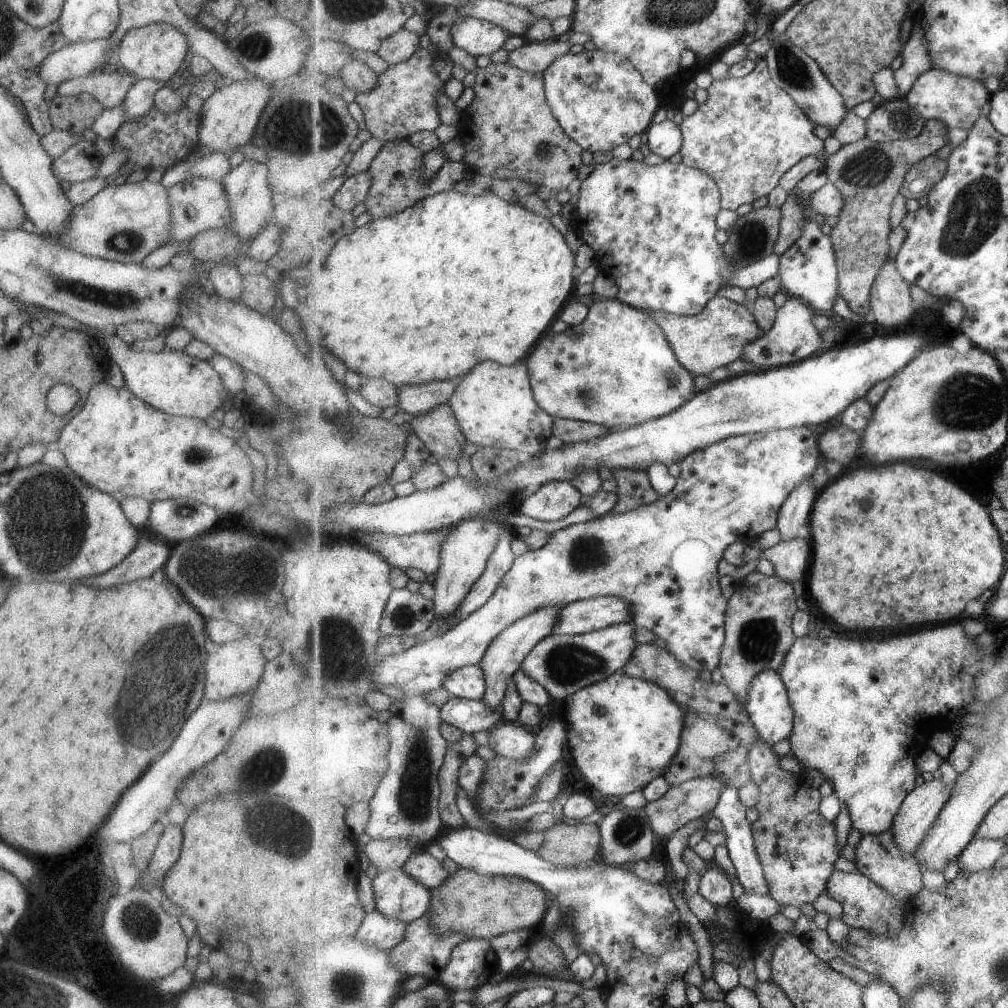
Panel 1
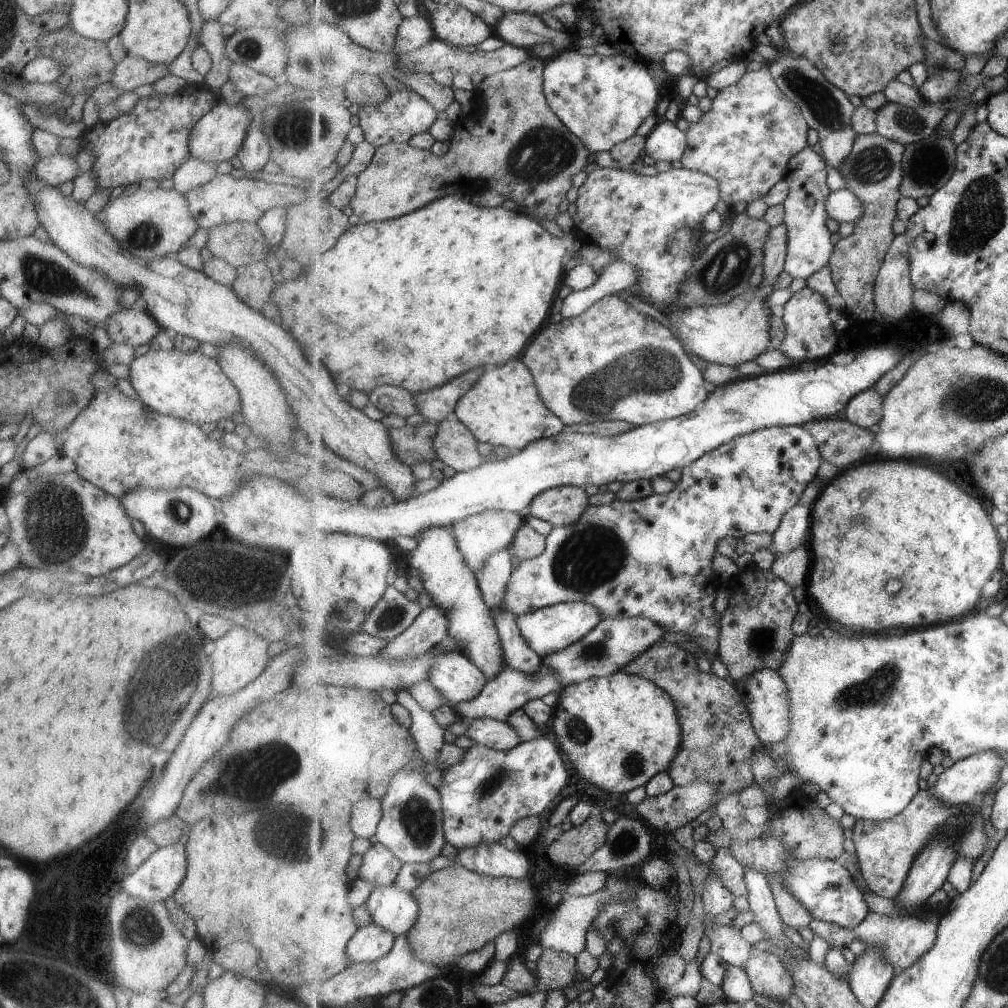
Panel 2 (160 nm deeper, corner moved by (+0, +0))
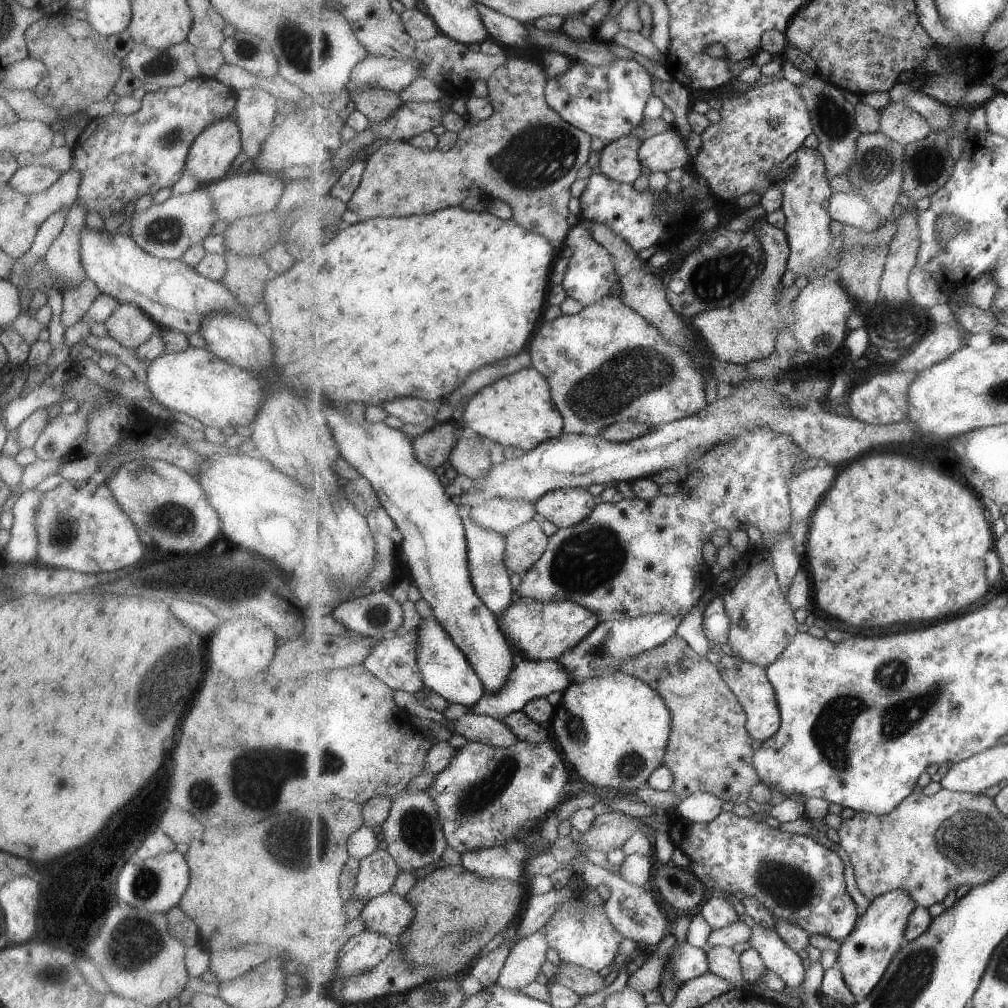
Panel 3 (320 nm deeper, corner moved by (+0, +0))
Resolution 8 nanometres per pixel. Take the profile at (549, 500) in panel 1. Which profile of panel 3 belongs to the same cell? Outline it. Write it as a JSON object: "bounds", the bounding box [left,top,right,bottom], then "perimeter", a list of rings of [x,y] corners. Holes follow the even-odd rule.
{"bounds":[536,487,601,528],"perimeter":[[[565,487],[550,491],[545,494],[545,496],[542,496],[536,502],[536,509],[538,517],[544,517],[548,521],[554,523],[558,528],[569,528],[589,517],[599,503],[601,503],[601,498],[599,496],[593,496],[586,488]]]}

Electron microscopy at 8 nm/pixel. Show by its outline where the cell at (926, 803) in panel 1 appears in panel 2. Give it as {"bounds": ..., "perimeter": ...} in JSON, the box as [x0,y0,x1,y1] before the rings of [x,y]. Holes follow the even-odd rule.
{"bounds":[928,751,1004,806],"perimeter":[[[981,751],[947,768],[928,789],[945,806],[969,804],[1000,782],[999,775],[1003,766],[1004,761],[999,751]]]}

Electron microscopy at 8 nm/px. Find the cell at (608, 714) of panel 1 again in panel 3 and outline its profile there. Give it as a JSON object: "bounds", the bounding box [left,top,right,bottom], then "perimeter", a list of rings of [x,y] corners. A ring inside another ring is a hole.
{"bounds":[551,670,674,790],"perimeter":[[[622,670],[608,675],[575,679],[571,686],[564,690],[555,707],[556,711],[551,720],[554,740],[575,771],[588,783],[623,790],[642,788],[647,785],[651,774],[664,764],[674,718],[663,695],[644,680]]]}

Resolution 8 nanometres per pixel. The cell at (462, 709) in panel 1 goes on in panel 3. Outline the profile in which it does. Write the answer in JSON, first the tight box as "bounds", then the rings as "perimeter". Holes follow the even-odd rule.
{"bounds":[471,660,575,722],"perimeter":[[[518,660],[507,684],[498,692],[484,690],[484,694],[479,699],[479,702],[471,710],[477,714],[489,715],[505,722],[511,713],[523,711],[525,705],[529,704],[533,699],[549,696],[549,694],[553,694],[556,690],[563,694],[564,690],[567,690],[575,679],[574,674],[559,660]]]}

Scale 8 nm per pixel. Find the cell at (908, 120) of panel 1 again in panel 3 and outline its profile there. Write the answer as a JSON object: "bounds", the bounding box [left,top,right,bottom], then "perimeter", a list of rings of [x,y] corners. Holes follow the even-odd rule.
{"bounds":[880,100,933,145],"perimeter":[[[891,100],[881,111],[880,130],[904,145],[927,138],[933,132],[925,116],[903,103]]]}

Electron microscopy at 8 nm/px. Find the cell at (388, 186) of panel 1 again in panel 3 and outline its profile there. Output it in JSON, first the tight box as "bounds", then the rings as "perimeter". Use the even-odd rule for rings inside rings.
{"bounds":[348,58,591,245],"perimeter":[[[511,58],[501,68],[498,68],[486,82],[489,88],[488,98],[493,105],[493,114],[482,122],[474,122],[474,119],[465,112],[461,115],[463,119],[463,128],[458,133],[458,143],[447,152],[443,152],[437,148],[434,151],[426,151],[425,149],[413,146],[410,141],[390,141],[381,145],[369,158],[366,172],[363,180],[356,190],[355,196],[348,202],[348,208],[357,213],[361,220],[372,219],[373,217],[408,217],[411,215],[424,215],[427,213],[434,213],[447,207],[463,204],[469,196],[476,196],[483,198],[484,196],[492,196],[499,198],[507,203],[512,212],[512,219],[527,230],[535,231],[540,235],[546,236],[553,244],[557,245],[561,242],[566,242],[566,236],[572,229],[567,222],[569,216],[569,200],[572,196],[572,186],[578,180],[579,170],[589,162],[591,156],[591,135],[562,117],[554,108],[551,108],[550,103],[546,99],[546,84],[548,83],[548,76],[545,67],[535,60],[529,58]]]}

